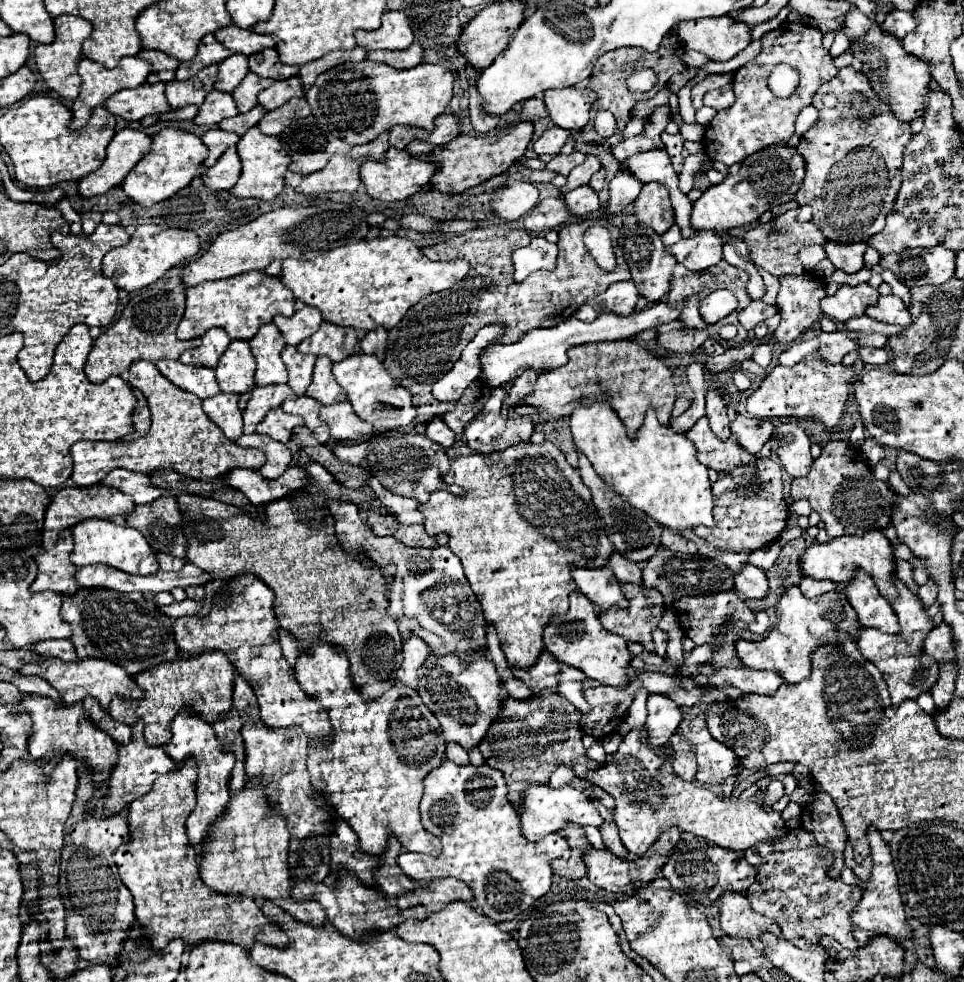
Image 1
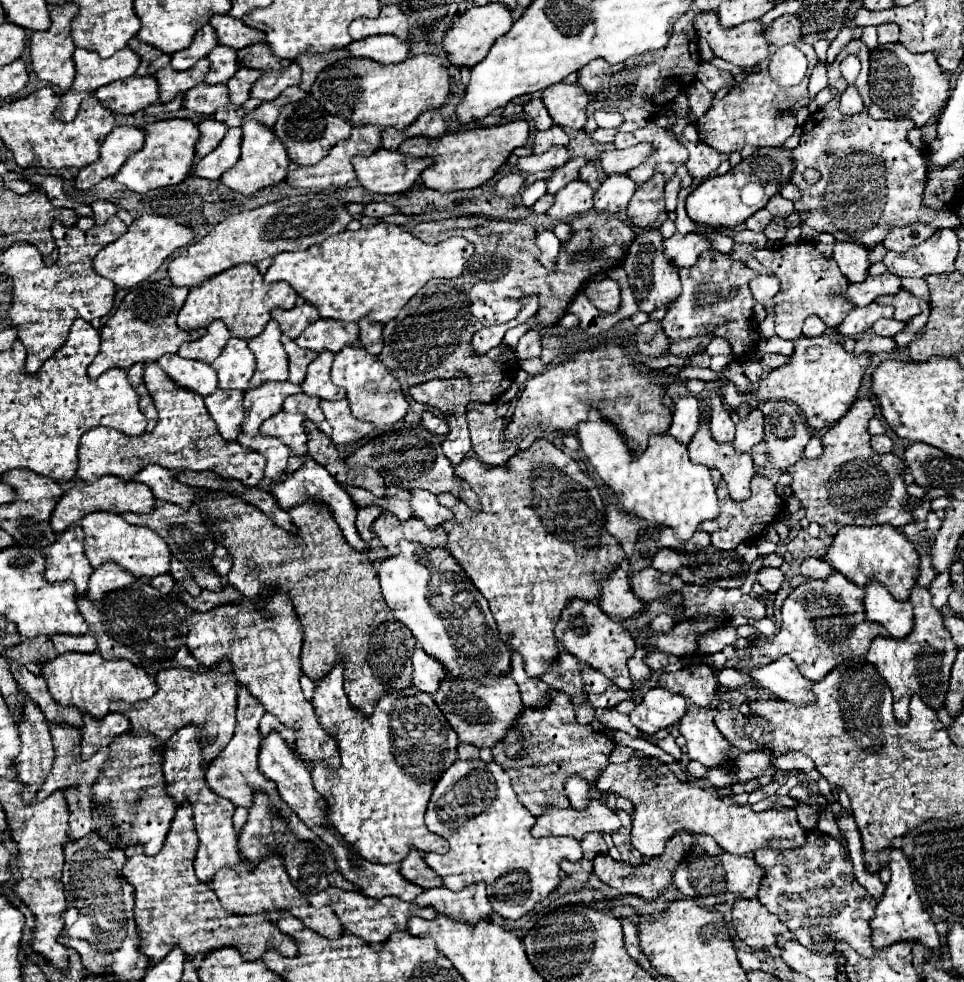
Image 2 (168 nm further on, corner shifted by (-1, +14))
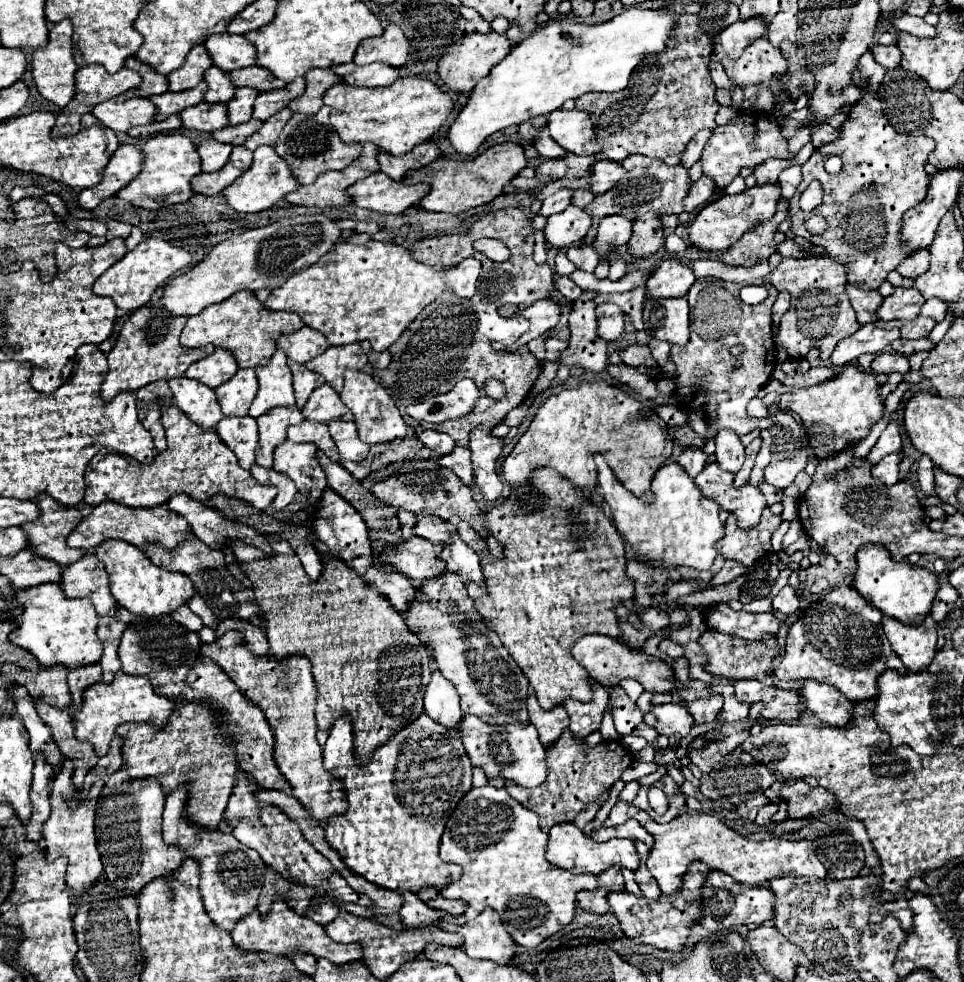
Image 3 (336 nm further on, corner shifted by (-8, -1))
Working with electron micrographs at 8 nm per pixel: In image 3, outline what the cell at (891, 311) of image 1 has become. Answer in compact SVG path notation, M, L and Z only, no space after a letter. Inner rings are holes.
M919 315L911 321L891 321L891 327L899 327L903 339L921 339L931 333L931 329L935 327L935 319Z

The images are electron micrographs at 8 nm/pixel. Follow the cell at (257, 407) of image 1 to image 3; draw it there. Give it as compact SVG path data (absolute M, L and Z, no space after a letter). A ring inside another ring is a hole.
M275 407L257 419L259 443L255 449L257 463L273 467L273 449L287 437L287 427L301 423L305 417L299 407Z

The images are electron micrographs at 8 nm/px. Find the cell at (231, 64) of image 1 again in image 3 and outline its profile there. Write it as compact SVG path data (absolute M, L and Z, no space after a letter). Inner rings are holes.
M213 65L213 67L209 67L209 69L205 71L205 81L207 81L207 85L209 85L207 95L205 95L205 101L207 101L207 103L215 103L215 101L227 103L227 101L233 99L237 87L231 83L227 71L221 71L219 67Z

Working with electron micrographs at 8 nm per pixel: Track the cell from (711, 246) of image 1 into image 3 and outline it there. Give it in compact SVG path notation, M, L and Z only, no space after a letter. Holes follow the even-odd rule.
M669 257L665 259L657 271L647 281L649 297L683 297L695 281L695 273L691 265Z

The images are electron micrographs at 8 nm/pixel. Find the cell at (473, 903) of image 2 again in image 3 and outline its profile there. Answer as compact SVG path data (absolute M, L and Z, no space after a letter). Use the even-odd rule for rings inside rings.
M491 907L481 911L473 921L453 925L453 931L463 935L463 949L473 959L491 959L505 965L511 963L515 955L517 945Z

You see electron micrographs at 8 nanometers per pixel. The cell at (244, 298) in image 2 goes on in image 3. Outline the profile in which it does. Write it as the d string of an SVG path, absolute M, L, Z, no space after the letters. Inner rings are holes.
M239 291L219 305L211 305L195 317L189 317L185 329L181 333L181 343L185 347L205 347L213 343L215 347L229 349L239 367L257 367L267 365L271 355L275 353L277 337L281 333L291 333L301 327L301 317L297 313L287 311L269 311L251 291Z

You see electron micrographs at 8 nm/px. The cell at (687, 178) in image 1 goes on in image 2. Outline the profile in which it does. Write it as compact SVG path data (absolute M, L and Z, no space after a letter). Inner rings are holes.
M674 176L674 178L666 184L666 210L668 210L668 212L672 212L672 210L676 208L678 192L680 192L680 178Z

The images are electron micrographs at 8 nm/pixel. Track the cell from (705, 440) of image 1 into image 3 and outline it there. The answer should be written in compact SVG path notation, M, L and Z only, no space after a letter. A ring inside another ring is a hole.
M717 461L707 463L703 471L695 477L695 483L703 491L703 495L715 499L721 509L735 513L737 525L741 529L751 529L759 523L761 511L765 509L765 497L759 487L745 483L743 487L735 489L733 473L723 471Z

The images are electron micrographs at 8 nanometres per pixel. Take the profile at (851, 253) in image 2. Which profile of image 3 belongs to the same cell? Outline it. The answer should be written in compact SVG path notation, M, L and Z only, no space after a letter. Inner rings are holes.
M851 283L845 285L847 289L847 295L851 299L851 305L859 317L859 323L865 325L865 323L873 323L877 321L875 319L875 307L879 307L879 303L883 301L883 297L879 295L879 291L865 291L861 287L855 287Z

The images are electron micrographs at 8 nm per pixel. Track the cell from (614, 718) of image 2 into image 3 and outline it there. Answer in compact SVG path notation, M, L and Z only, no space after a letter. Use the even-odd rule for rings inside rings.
M591 683L593 699L589 703L581 703L575 699L565 699L563 707L569 713L571 725L569 729L577 737L587 737L589 733L599 729L599 723L603 721L603 711L607 705L607 689L599 683Z

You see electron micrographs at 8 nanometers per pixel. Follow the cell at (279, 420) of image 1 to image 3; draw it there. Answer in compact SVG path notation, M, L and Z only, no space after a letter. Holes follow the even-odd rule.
M285 439L273 453L273 469L291 477L297 489L311 501L317 501L327 485L313 443L293 443Z

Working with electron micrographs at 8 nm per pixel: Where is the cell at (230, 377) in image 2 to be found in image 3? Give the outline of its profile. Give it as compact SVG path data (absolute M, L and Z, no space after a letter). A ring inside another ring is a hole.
M237 369L237 373L215 389L217 401L225 415L245 417L251 401L255 399L257 377L255 369Z

